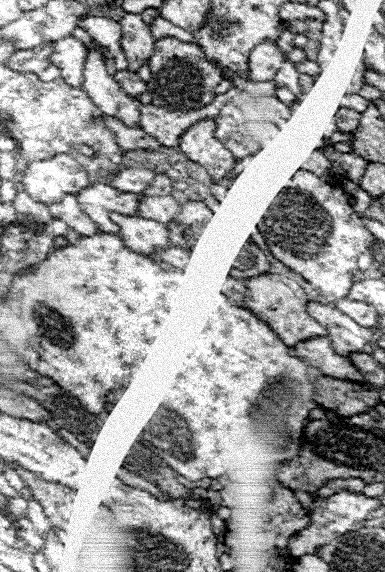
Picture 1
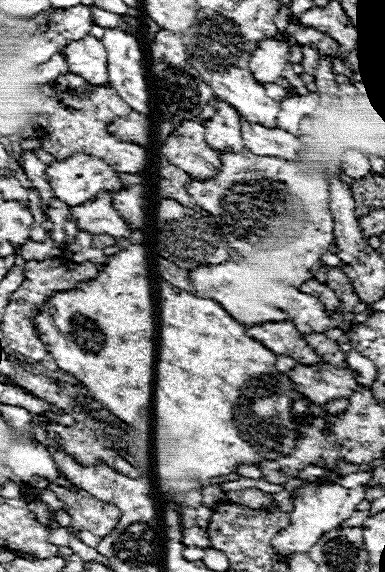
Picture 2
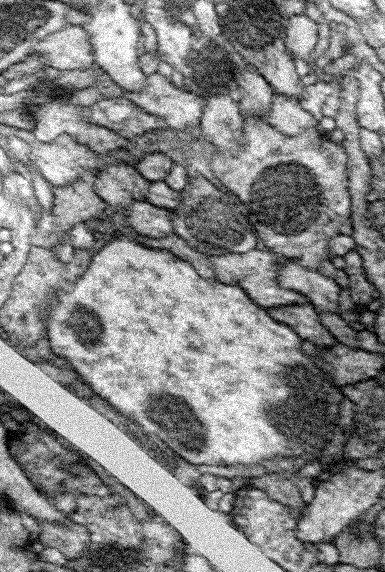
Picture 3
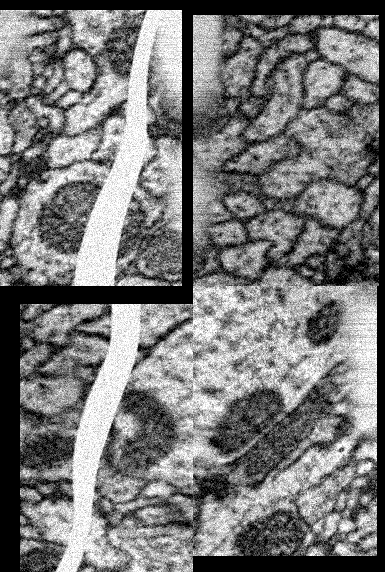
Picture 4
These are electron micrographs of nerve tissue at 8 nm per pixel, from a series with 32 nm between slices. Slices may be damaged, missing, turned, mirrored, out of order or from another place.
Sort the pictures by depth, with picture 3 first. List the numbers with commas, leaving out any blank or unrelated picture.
3, 2, 4, 1

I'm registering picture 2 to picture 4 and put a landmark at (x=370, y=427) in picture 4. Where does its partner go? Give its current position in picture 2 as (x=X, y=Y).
(x=34, y=439)

